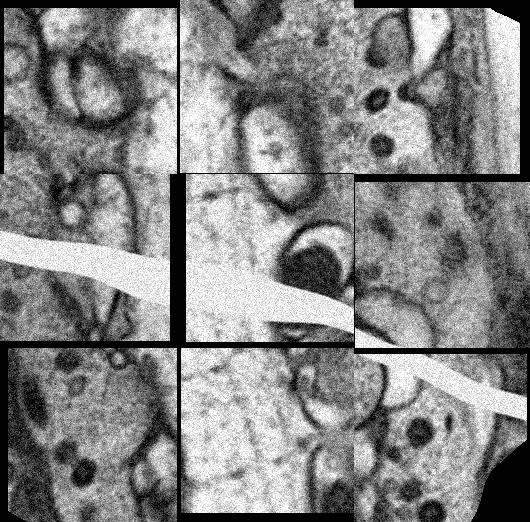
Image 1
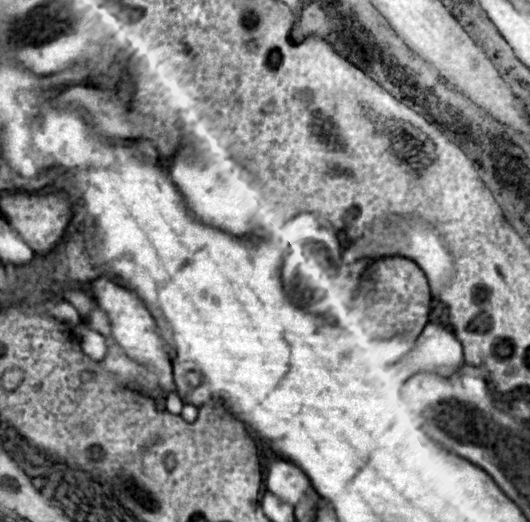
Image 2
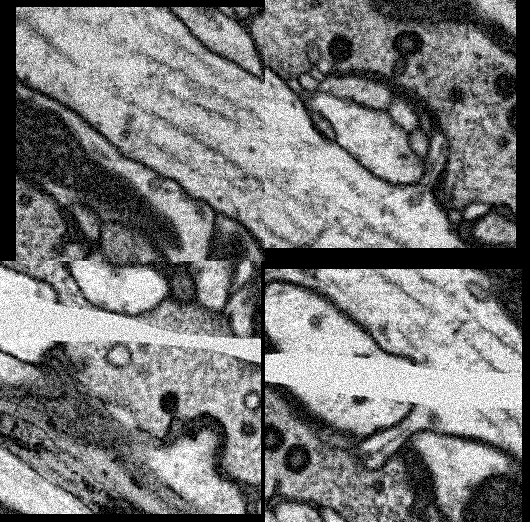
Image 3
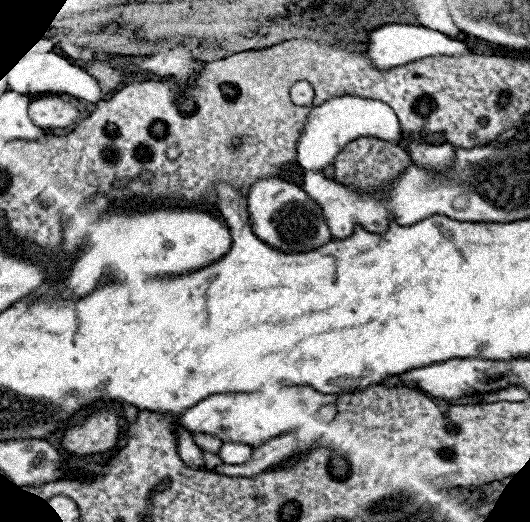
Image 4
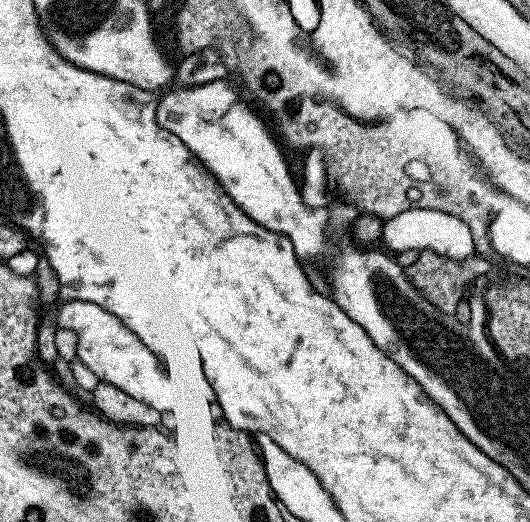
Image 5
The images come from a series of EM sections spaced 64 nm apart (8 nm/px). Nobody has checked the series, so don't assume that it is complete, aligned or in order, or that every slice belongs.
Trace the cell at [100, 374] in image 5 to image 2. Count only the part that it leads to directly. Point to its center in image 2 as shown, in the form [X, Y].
[133, 324]

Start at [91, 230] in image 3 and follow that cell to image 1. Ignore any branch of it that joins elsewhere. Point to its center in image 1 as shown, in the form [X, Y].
[357, 456]

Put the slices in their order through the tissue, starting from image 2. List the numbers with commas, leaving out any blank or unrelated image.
2, 1, 4, 3, 5

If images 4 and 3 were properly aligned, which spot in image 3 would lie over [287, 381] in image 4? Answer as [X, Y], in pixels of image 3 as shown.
[314, 130]

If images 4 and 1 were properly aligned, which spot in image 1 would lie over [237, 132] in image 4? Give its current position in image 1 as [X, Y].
[393, 225]

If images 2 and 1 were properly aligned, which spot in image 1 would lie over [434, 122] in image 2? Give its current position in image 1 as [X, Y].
[487, 245]

